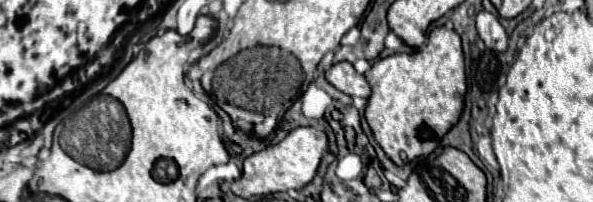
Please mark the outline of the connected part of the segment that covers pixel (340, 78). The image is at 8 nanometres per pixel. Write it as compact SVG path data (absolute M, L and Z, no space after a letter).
M338 62L330 70L326 70L326 80L348 96L360 96L360 98L370 96L370 84L348 62Z

